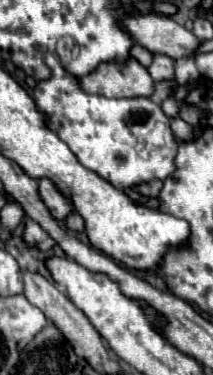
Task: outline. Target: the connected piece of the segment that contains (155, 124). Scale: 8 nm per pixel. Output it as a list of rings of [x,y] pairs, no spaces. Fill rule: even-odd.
[[[46,54],[46,64],[52,70],[52,76],[46,80],[40,80],[34,88],[34,100],[42,112],[48,114],[48,126],[68,144],[68,148],[74,152],[78,162],[86,166],[88,170],[94,170],[108,182],[112,182],[120,190],[132,190],[138,184],[150,182],[150,180],[164,180],[166,176],[176,170],[176,150],[178,140],[170,130],[170,118],[162,112],[158,104],[154,104],[150,98],[138,96],[138,98],[106,98],[98,94],[86,94],[78,88],[78,78],[66,72],[60,66],[60,60],[56,54]],[[150,142],[160,142],[160,148],[152,148]]]

